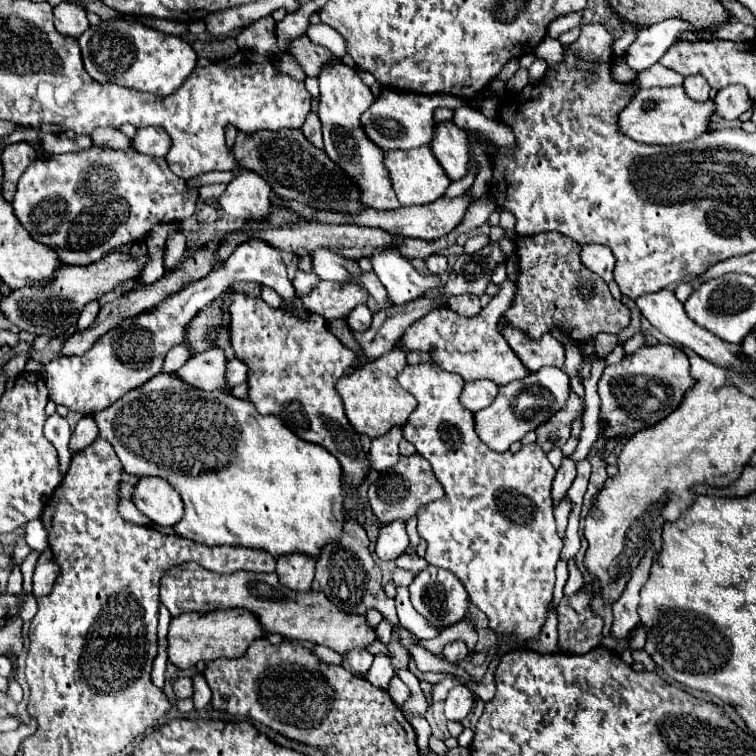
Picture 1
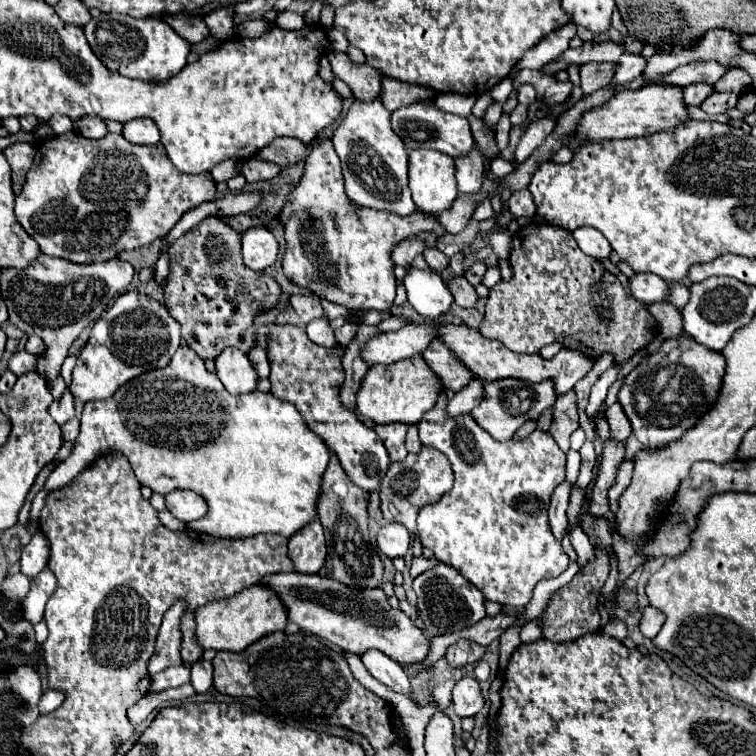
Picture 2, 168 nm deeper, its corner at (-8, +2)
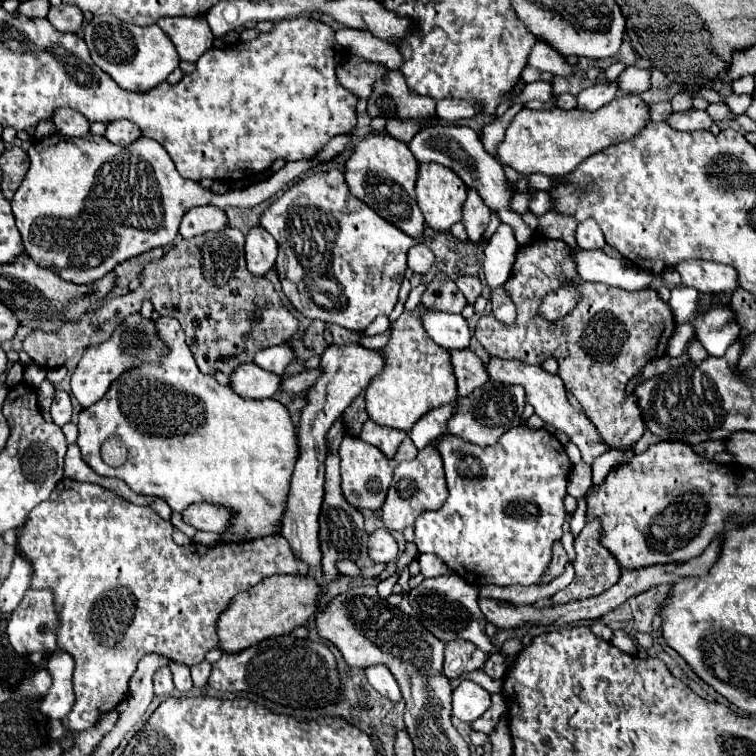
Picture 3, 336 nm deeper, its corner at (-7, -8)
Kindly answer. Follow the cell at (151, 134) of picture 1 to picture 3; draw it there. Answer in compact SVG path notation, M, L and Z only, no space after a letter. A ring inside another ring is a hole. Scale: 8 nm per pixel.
M115 120L115 122L109 122L107 124L107 130L105 130L103 136L107 136L107 140L113 142L113 144L129 146L131 142L135 142L135 138L141 136L141 130L133 122Z

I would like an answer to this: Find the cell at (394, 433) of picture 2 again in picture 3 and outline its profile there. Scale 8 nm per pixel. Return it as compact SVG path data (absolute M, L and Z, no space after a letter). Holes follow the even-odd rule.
M367 420L363 424L363 430L359 434L361 440L377 446L389 460L393 460L399 444L403 442L405 436L407 436L407 432L403 432L403 430L391 430L387 426L379 426L379 424L371 422L371 420Z

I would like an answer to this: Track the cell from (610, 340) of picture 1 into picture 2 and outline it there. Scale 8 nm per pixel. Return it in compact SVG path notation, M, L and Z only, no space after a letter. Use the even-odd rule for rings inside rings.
M572 388L568 394L564 392L552 410L552 424L548 428L548 434L556 440L556 444L568 452L568 438L578 428L578 396Z

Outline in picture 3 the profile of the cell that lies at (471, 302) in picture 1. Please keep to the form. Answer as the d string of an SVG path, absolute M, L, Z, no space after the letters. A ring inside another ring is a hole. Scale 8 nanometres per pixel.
M443 272L435 274L435 278L427 284L427 290L421 296L421 306L427 310L459 314L465 304L465 296L457 288L457 284Z

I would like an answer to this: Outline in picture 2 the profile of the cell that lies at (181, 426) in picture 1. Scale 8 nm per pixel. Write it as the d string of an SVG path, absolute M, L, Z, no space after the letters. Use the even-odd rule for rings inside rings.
M180 346L176 350L176 354L172 356L172 362L166 366L166 368L160 368L160 370L150 370L134 380L130 380L128 384L124 384L122 388L118 388L118 392L110 398L110 400L94 400L94 402L88 402L84 406L84 412L82 412L82 418L80 418L82 426L80 426L80 434L78 438L74 440L74 454L62 462L46 480L44 484L44 490L46 492L54 492L56 488L64 488L76 474L80 474L84 468L88 468L104 450L120 450L128 462L132 464L132 470L138 478L140 484L152 488L152 491L161 495L167 495L174 490L192 490L196 494L200 494L204 498L204 502L208 504L208 512L204 518L196 520L196 522L190 522L186 524L188 530L194 530L194 532L204 532L204 534L210 534L214 538L252 538L252 536L258 536L258 534L280 534L284 538L290 538L294 536L296 532L300 532L302 528L306 528L308 524L312 524L312 520L316 518L316 504L320 500L320 484L322 484L322 478L324 478L324 472L328 468L328 462L332 458L332 452L330 448L320 440L320 436L316 436L308 426L306 422L302 420L302 416L298 414L298 410L290 404L290 402L284 402L284 400L278 400L270 394L264 394L264 392L248 392L244 396L230 396L226 392L226 388L220 384L220 380L206 370L204 366L204 360L194 352L190 350L188 346Z

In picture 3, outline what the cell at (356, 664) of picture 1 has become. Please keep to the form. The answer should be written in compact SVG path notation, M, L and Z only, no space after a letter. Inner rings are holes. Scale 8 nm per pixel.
M369 666L369 668L365 668L365 674L367 674L369 684L371 684L381 696L389 698L391 702L399 702L399 700L401 700L399 686L397 686L393 674L391 674L385 666Z

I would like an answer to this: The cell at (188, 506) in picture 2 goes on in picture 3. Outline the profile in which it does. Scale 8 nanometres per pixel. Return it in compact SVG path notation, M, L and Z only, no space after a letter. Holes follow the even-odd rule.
M211 502L191 504L183 512L183 520L197 530L221 534L231 526L231 510L227 510L227 506L215 506Z

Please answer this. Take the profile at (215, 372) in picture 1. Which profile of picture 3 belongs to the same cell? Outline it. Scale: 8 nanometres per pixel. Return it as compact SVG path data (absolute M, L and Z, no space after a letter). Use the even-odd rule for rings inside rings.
M243 364L231 376L233 390L243 398L271 398L281 388L281 378L261 366Z

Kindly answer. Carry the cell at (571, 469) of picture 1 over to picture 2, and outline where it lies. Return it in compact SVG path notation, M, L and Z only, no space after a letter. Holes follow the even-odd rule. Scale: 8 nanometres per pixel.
M564 480L564 482L556 488L556 492L552 494L552 502L550 502L550 508L548 508L552 534L554 534L558 540L562 540L564 530L566 530L566 524L568 524L568 518L566 518L566 508L568 508L570 490L572 490L572 484Z

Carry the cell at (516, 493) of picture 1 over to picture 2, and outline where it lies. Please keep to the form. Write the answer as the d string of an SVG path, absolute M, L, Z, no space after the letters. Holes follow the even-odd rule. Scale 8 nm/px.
M440 390L440 396L438 396L436 406L434 406L434 408L420 420L420 424L418 424L420 442L422 442L424 446L432 446L432 448L440 450L440 452L448 458L448 462L450 462L450 466L452 466L452 470L454 470L454 478L456 478L456 480L454 480L454 488L452 488L448 494L444 494L438 502L420 508L420 512L418 512L418 534L420 534L422 546L430 548L430 550L434 552L434 556L436 556L440 562L444 562L444 564L456 568L462 576L466 576L466 580L470 580L470 582L484 594L486 600L498 602L498 604L502 604L504 608L510 606L510 608L522 610L522 608L530 602L532 590L534 590L534 586L536 586L540 580L556 578L556 576L560 576L560 574L566 570L566 566L568 566L568 556L564 554L560 542L552 536L552 530L550 530L550 524L548 524L550 496L552 496L554 488L566 478L566 454L558 448L558 444L554 442L554 438L552 438L548 432L540 432L540 430L534 430L534 432L528 436L528 440L520 440L520 442L514 442L514 440L510 440L510 442L496 442L496 440L492 440L492 436L488 436L488 432L484 432L484 430L476 424L476 420L472 420L470 414L462 414L462 416L452 418L452 416L448 416L446 406L448 406L448 394L446 394L446 390Z

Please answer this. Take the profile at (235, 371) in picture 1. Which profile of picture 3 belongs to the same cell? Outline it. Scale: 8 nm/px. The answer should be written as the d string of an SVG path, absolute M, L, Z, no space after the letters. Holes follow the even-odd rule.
M279 344L279 346L271 346L267 350L261 350L255 360L259 362L261 368L271 370L275 374L279 374L281 378L285 378L285 368L295 362L295 354L291 344Z

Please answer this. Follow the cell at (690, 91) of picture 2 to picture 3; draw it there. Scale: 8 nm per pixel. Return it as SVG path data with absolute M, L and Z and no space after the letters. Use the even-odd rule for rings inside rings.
M677 94L671 98L671 108L673 112L685 112L691 108L691 96L687 94Z

